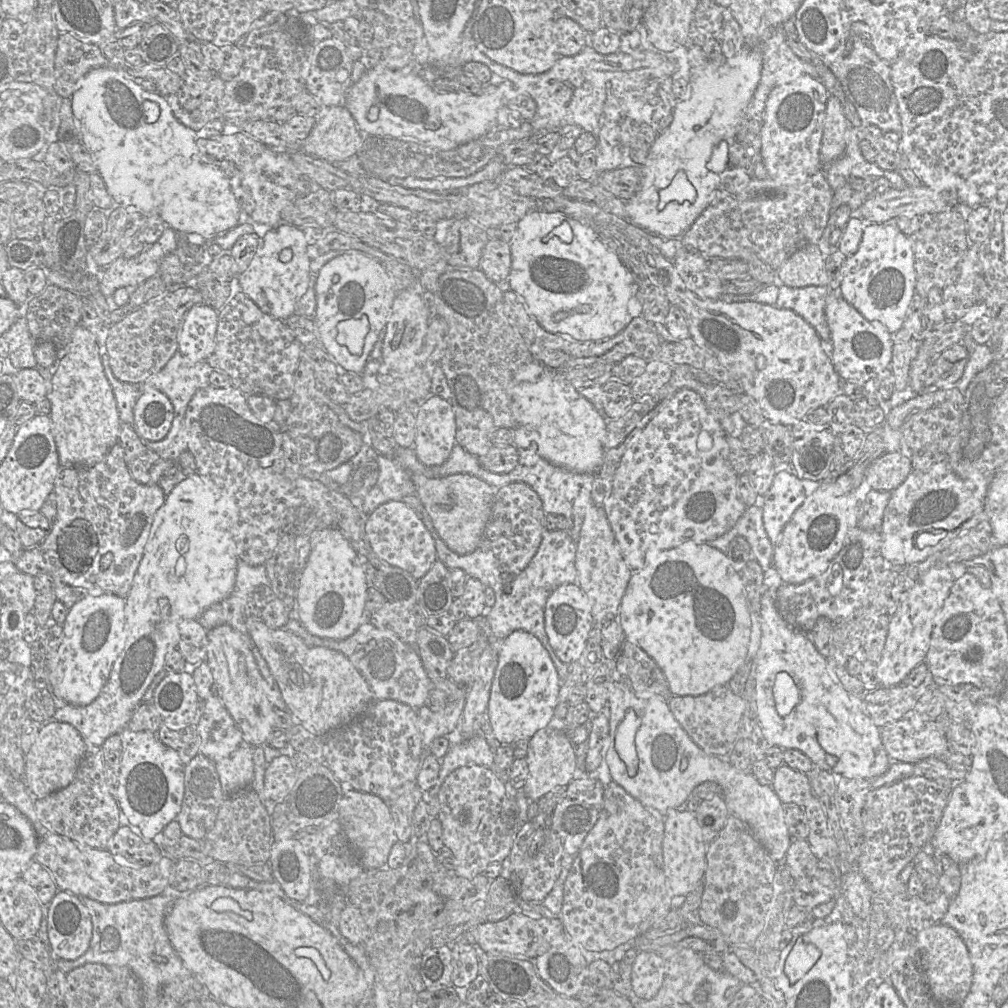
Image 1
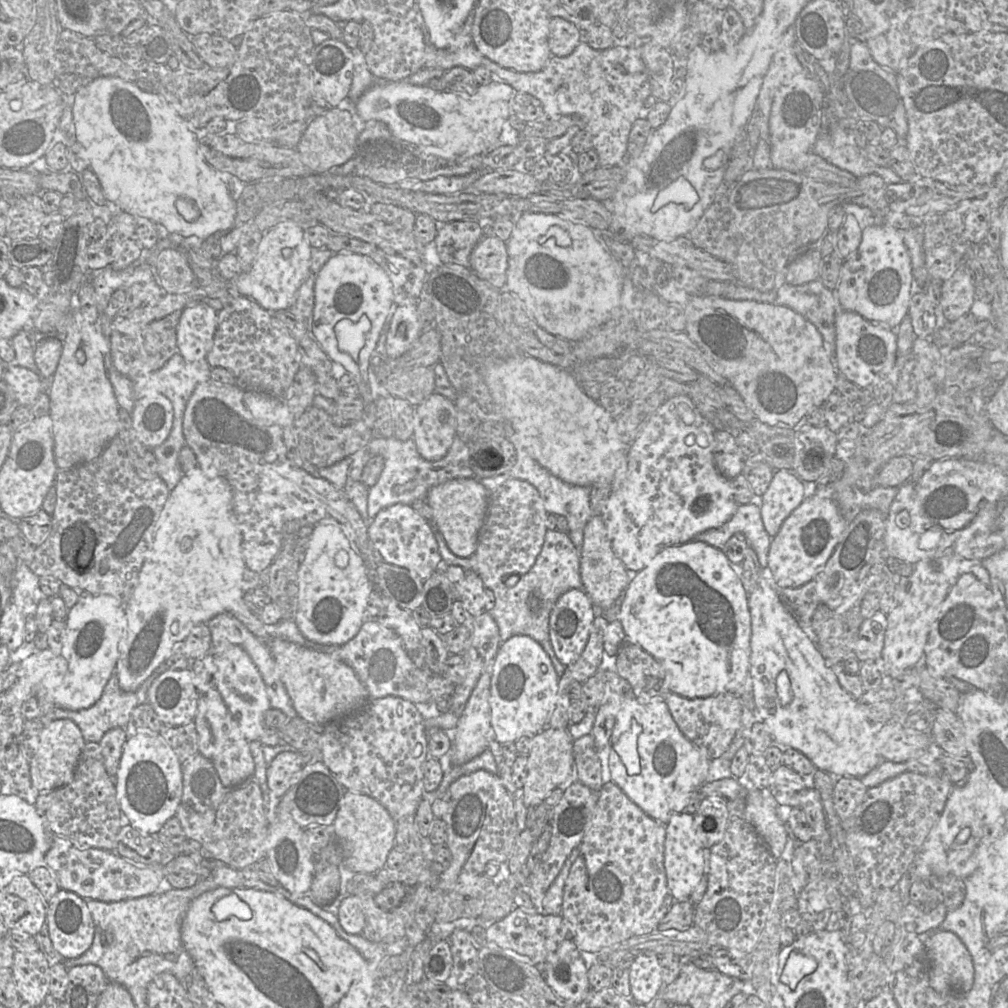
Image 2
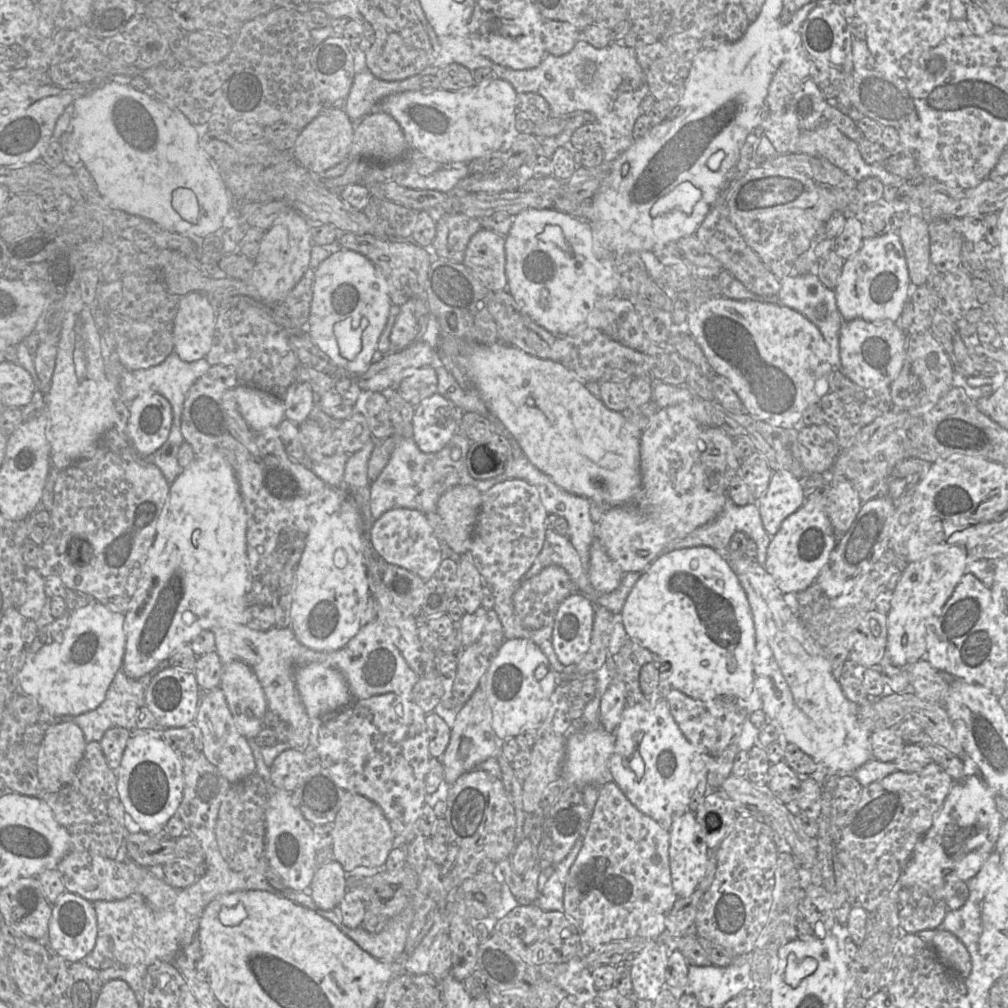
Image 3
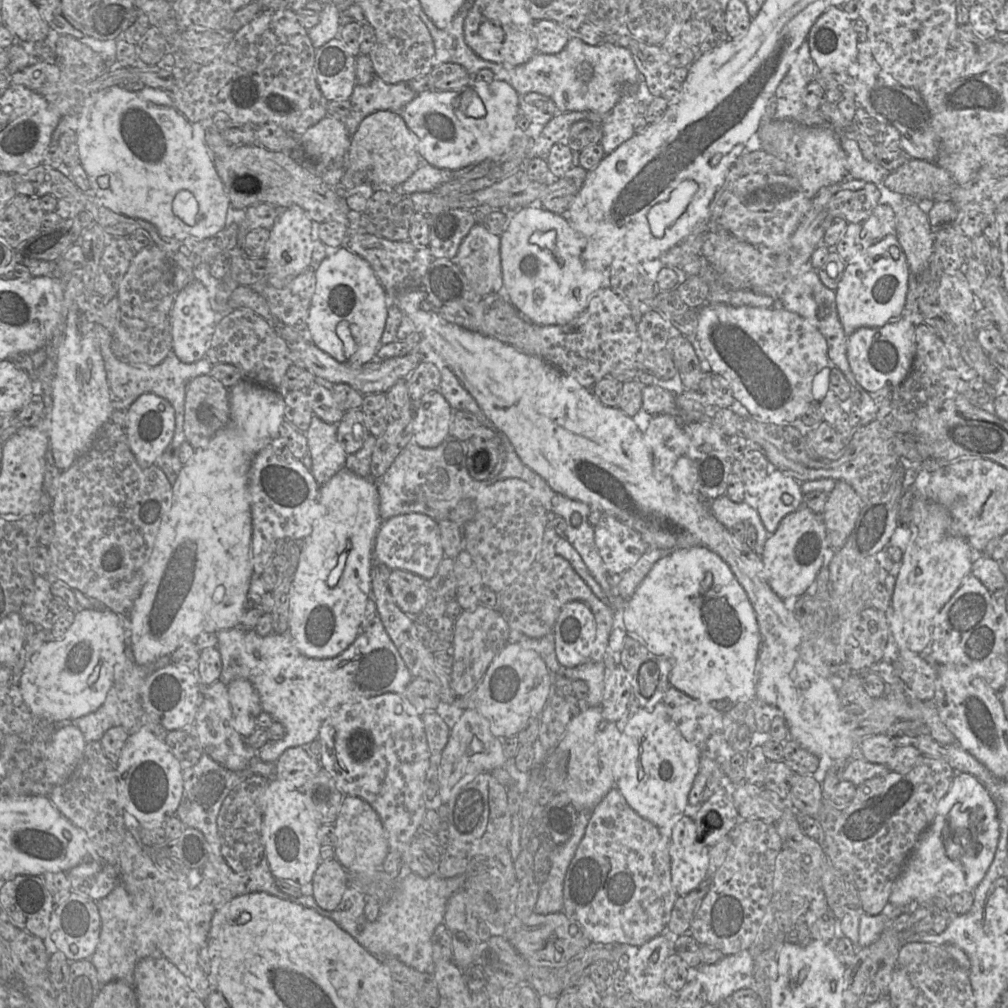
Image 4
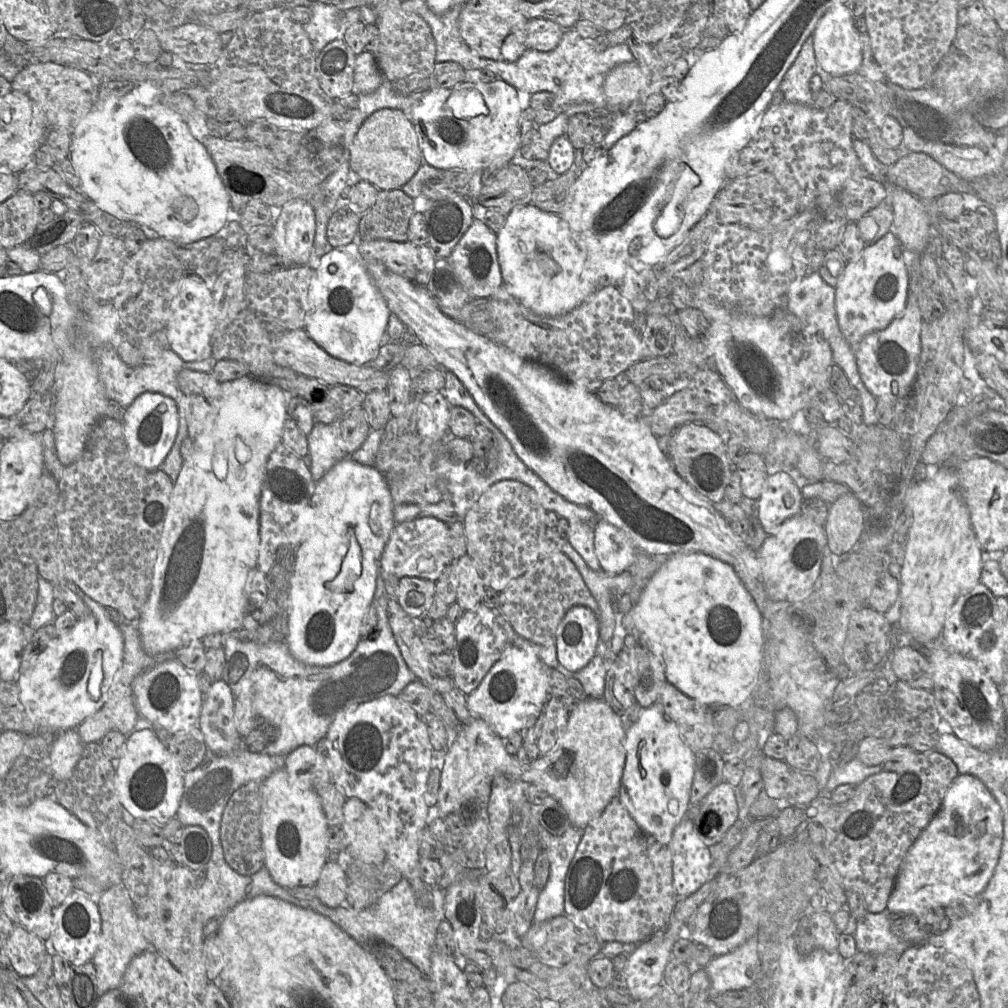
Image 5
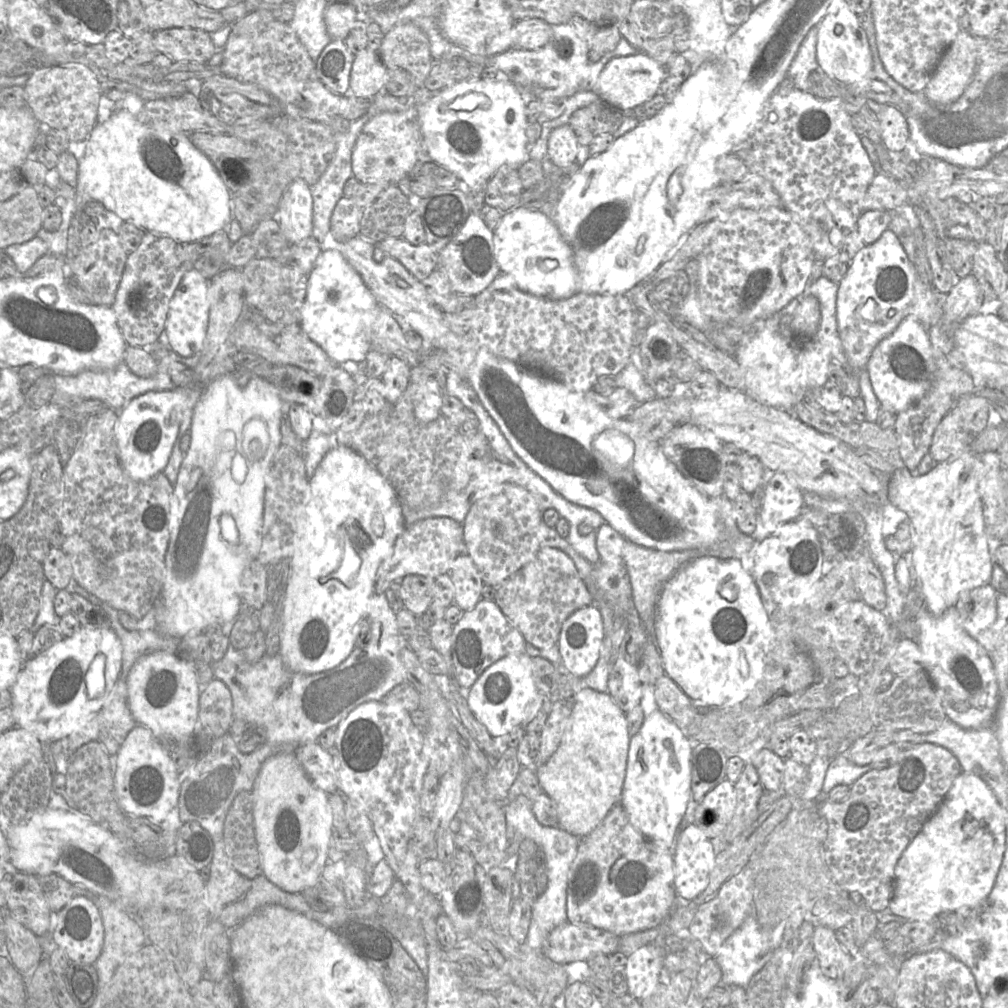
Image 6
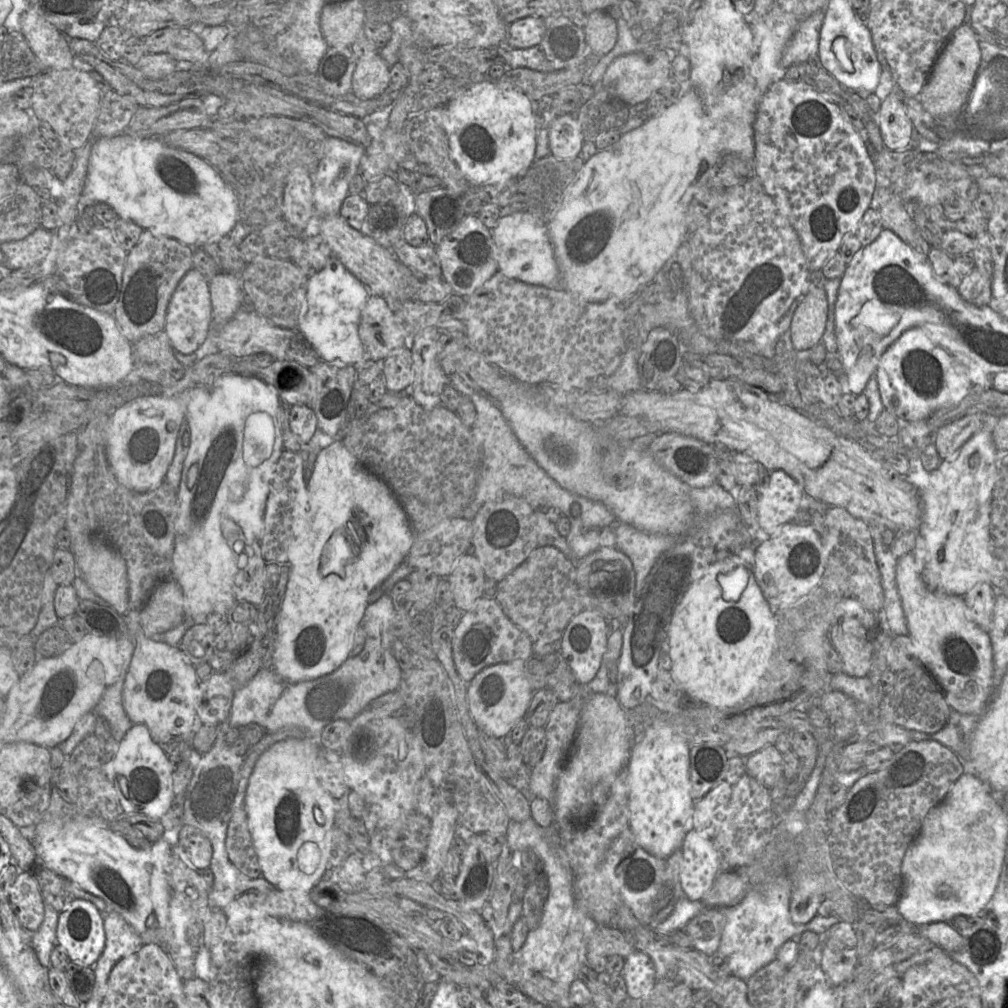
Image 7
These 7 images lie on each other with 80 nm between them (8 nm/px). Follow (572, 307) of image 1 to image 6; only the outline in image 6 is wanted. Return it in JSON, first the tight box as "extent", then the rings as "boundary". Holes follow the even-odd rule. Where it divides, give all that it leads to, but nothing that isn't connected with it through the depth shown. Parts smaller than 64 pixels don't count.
{"extent":[493,206,579,300],"boundary":[[[516,206],[516,207],[512,207],[511,209],[503,209],[503,210],[509,210],[509,211],[506,212],[505,214],[503,213],[503,219],[501,220],[497,228],[493,231],[494,232],[493,246],[494,246],[495,260],[498,264],[500,271],[504,274],[511,275],[514,278],[520,290],[535,296],[548,298],[551,300],[561,300],[561,299],[569,298],[572,295],[579,292],[578,274],[574,263],[572,248],[562,238],[556,224],[552,220],[552,214],[550,214],[548,211],[533,209],[528,206]]]}

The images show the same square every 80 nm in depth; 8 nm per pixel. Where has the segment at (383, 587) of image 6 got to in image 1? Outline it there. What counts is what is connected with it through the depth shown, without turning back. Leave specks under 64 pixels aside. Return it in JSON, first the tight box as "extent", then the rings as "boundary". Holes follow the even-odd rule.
{"extent":[366,501,438,580],"boundary":[[[388,501],[366,518],[366,535],[374,552],[388,564],[420,580],[438,560],[434,539],[420,516],[403,501]]]}

